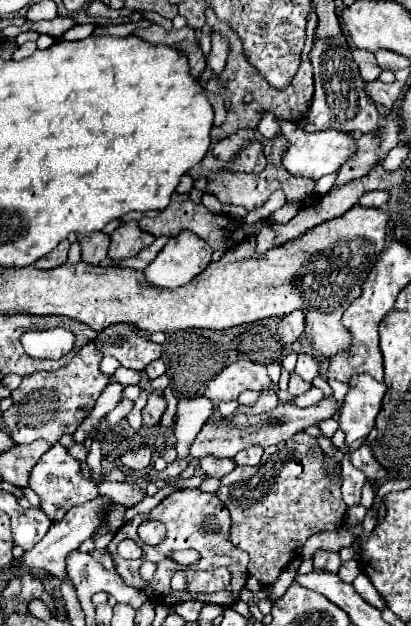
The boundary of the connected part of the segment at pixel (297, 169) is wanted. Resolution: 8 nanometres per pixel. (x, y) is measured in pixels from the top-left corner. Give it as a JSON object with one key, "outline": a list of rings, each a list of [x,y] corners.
{"outline":[[[277,118],[277,124],[289,142],[289,148],[283,152],[283,166],[293,176],[305,176],[311,180],[319,180],[325,174],[337,172],[341,162],[345,162],[355,152],[355,142],[345,132],[337,132],[337,130],[305,132],[303,128],[295,126],[293,122],[281,122],[281,118]]]}

